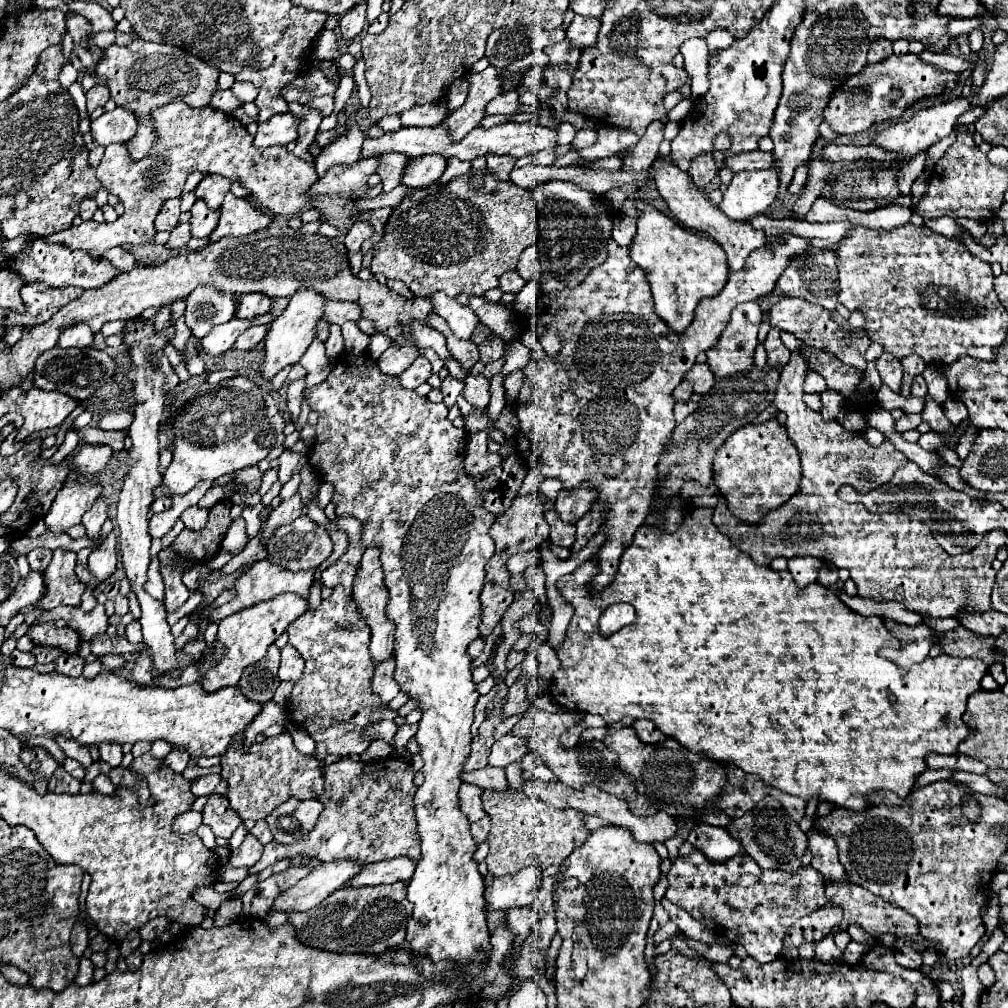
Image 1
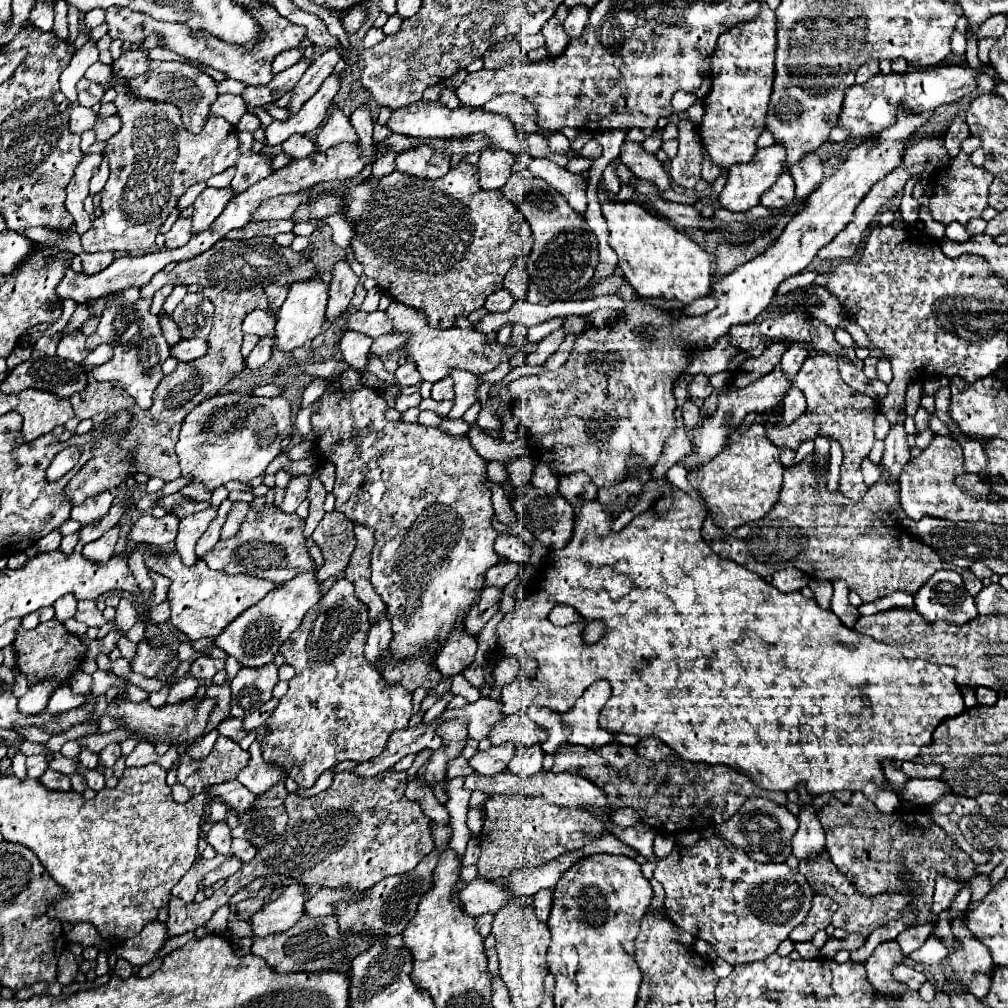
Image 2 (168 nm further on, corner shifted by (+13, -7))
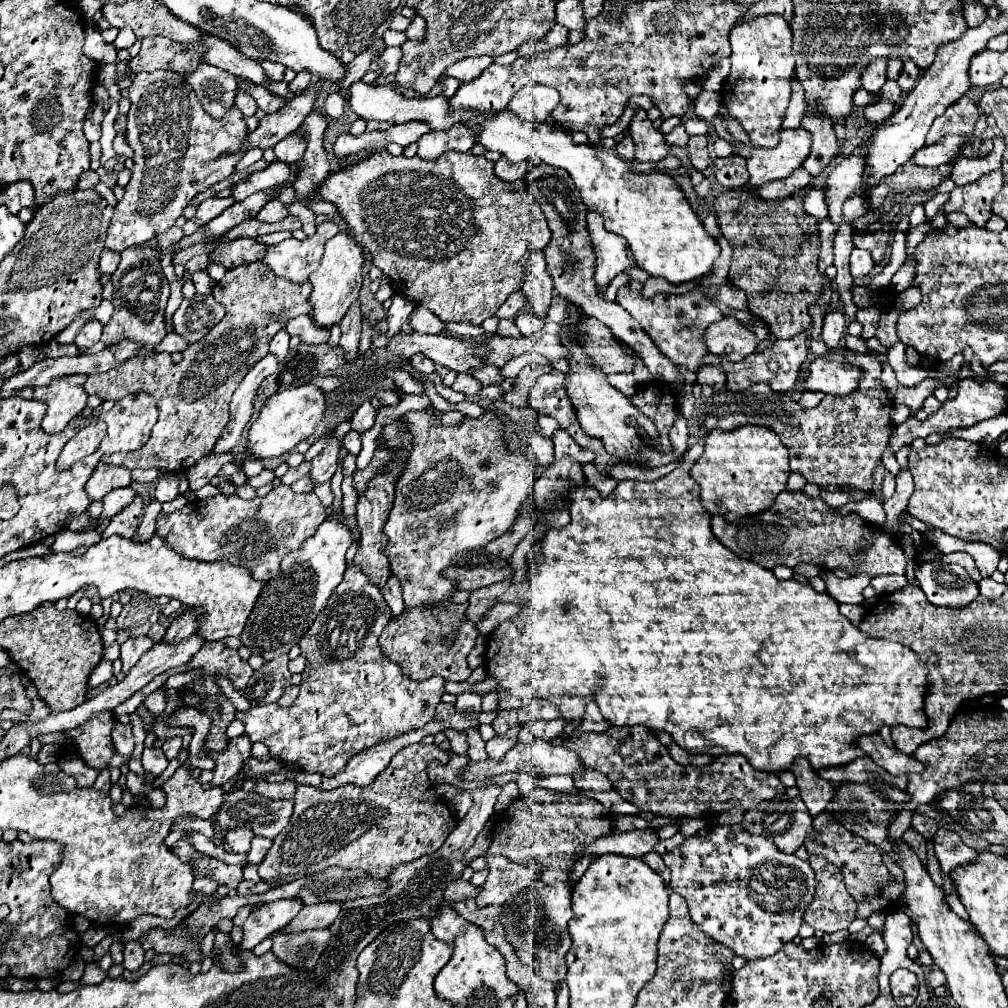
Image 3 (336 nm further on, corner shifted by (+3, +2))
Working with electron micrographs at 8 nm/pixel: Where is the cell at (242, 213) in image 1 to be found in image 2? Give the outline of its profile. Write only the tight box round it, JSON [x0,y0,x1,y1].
[225,220,293,240]

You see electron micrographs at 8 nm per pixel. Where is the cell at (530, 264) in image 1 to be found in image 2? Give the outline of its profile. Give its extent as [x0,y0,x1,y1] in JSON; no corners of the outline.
[503,258,529,302]

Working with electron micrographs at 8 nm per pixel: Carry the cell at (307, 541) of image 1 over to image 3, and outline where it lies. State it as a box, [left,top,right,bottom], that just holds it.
[157,485,327,581]

